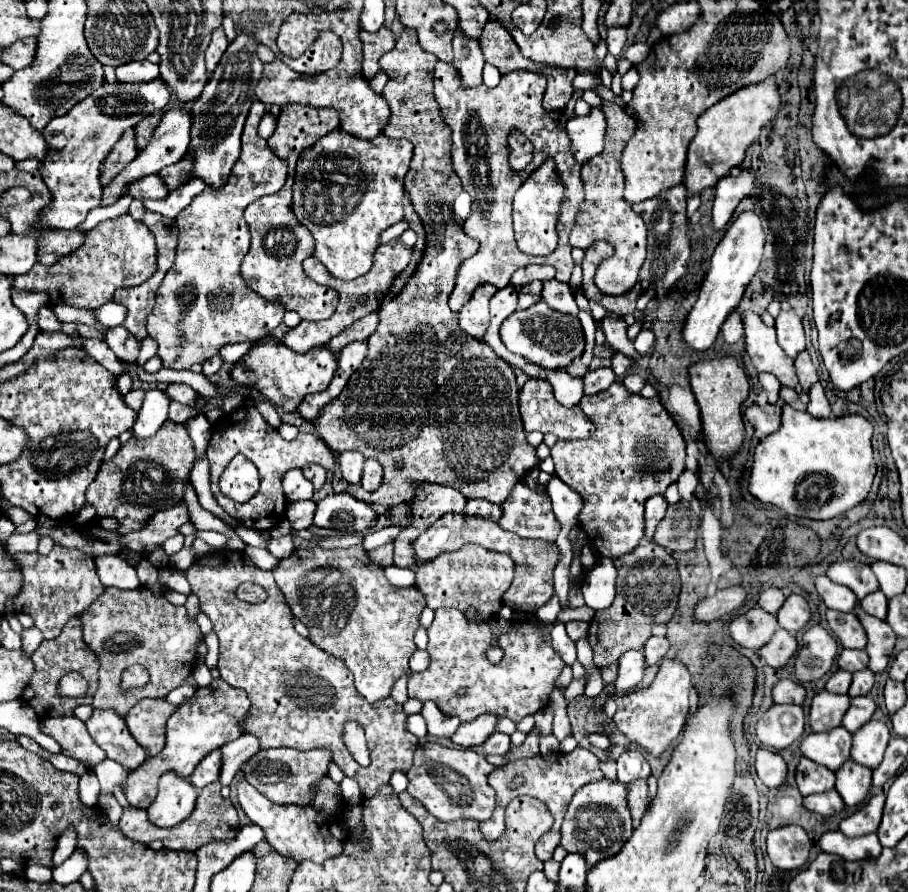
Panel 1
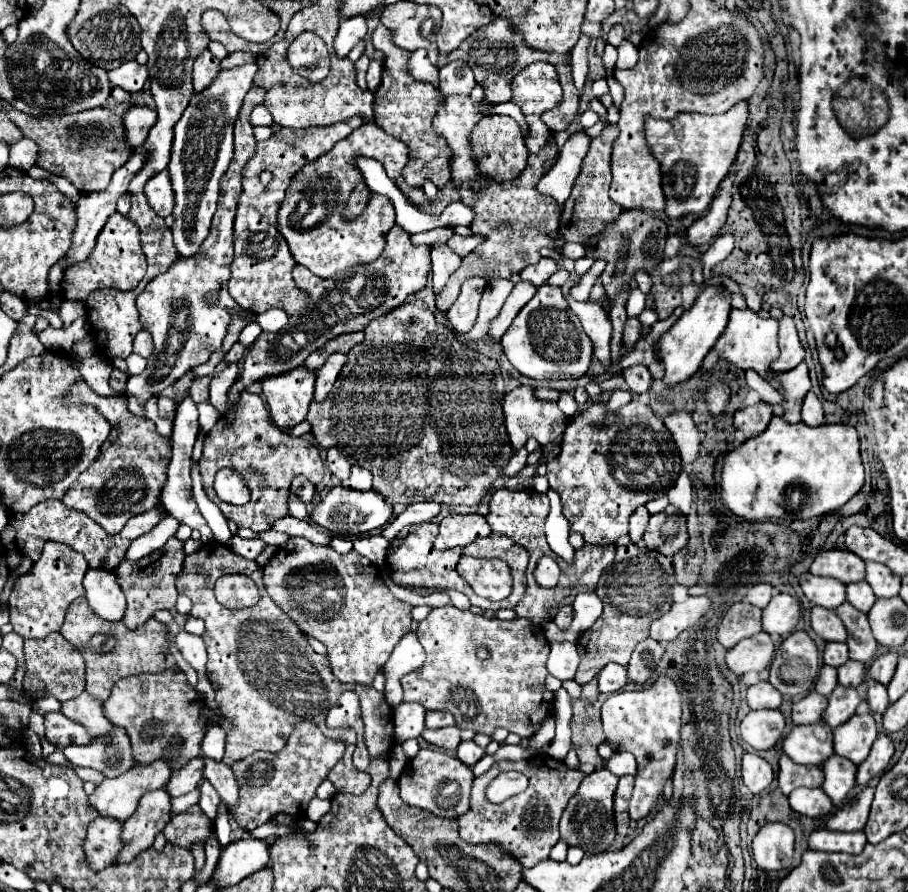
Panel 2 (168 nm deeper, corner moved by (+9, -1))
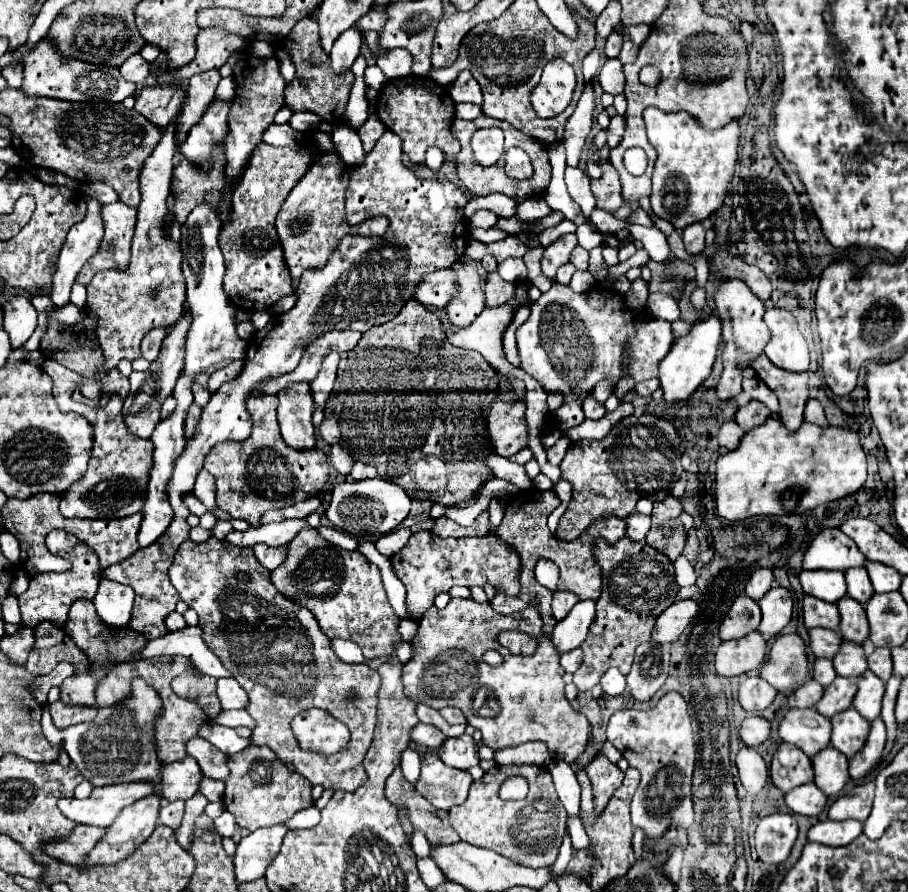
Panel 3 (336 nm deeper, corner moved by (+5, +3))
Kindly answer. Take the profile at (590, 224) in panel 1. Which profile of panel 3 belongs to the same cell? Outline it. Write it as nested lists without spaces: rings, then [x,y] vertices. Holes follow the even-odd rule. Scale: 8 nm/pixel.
[[[603,147],[601,155],[603,155],[603,163],[601,163],[603,177],[599,181],[591,181],[591,191],[595,193],[597,207],[613,211],[623,203],[621,183],[619,183],[619,175],[617,175],[615,167],[609,163],[609,149]]]

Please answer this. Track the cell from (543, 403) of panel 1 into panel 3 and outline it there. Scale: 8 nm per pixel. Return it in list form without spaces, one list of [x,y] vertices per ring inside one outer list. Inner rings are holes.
[[[495,399],[487,413],[487,435],[491,451],[501,457],[511,457],[527,447],[525,403],[503,403]]]

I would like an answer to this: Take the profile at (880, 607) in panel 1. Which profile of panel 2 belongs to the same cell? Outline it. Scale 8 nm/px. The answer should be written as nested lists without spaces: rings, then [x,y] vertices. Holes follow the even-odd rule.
[[[865,581],[847,585],[847,601],[849,601],[855,609],[859,609],[859,611],[863,611],[863,613],[869,613],[871,607],[873,607],[873,603],[875,603],[875,599],[877,599],[877,597],[875,597],[873,589],[871,589]]]

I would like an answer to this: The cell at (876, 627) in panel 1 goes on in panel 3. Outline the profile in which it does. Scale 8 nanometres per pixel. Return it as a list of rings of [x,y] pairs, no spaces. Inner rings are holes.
[[[845,595],[837,601],[837,607],[839,607],[839,617],[841,617],[843,639],[865,643],[867,641],[867,617],[863,613],[863,605]]]

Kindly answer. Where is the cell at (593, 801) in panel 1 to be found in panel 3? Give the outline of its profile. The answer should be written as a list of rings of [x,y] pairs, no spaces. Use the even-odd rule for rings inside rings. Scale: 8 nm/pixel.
[[[597,753],[595,759],[585,767],[595,795],[595,811],[601,813],[615,789],[623,783],[623,771],[611,763],[603,753]]]

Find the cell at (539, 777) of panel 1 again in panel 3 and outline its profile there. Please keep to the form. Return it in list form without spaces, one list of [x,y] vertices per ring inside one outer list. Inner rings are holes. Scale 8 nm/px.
[[[497,765],[471,785],[469,797],[463,805],[455,805],[449,809],[449,821],[451,821],[451,827],[459,833],[461,841],[491,849],[511,859],[517,865],[539,869],[539,867],[551,867],[557,859],[559,849],[547,849],[547,847],[561,845],[561,831],[553,831],[553,813],[559,809],[561,809],[559,799],[557,799],[553,781],[551,781],[551,773],[547,769],[537,767],[537,765],[521,765],[521,767]],[[513,775],[521,775],[527,779],[529,783],[527,797],[523,801],[497,799],[499,785]],[[537,845],[545,845],[545,849],[543,847],[531,849]]]

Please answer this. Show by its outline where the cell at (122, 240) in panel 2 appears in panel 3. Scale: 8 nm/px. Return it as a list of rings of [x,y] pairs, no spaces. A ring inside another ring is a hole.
[[[115,201],[101,207],[101,219],[105,235],[91,265],[97,261],[97,271],[103,269],[127,269],[131,257],[131,237],[137,221],[137,209]]]

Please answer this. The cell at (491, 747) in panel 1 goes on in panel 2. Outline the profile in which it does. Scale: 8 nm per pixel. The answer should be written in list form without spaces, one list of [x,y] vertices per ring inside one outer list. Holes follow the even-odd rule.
[[[461,741],[461,745],[457,747],[457,753],[455,753],[455,757],[461,759],[469,767],[473,767],[483,755],[485,755],[485,747],[477,745],[475,741]]]

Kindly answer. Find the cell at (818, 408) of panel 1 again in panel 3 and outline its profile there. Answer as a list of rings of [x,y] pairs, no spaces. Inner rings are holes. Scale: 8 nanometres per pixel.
[[[817,399],[807,401],[807,407],[805,407],[805,421],[815,423],[815,425],[819,425],[819,427],[825,427],[825,425],[827,425],[823,407],[821,407],[821,403],[819,403]]]

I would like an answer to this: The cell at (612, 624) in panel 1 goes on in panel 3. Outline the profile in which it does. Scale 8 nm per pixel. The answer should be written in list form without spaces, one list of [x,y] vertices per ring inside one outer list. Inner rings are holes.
[[[595,537],[593,555],[601,567],[603,591],[597,599],[597,617],[581,645],[583,663],[573,675],[573,683],[579,693],[593,689],[609,667],[617,667],[623,675],[629,673],[635,649],[651,639],[655,617],[673,603],[679,589],[675,583],[673,563],[667,561],[663,553],[657,553],[649,545],[635,543],[629,537],[623,537],[613,545],[603,537]]]

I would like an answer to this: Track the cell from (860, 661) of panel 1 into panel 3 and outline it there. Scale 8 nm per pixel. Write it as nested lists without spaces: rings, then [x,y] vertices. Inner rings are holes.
[[[815,627],[815,629],[809,629],[807,633],[809,633],[809,647],[811,647],[815,657],[831,659],[839,651],[841,637],[835,631]]]

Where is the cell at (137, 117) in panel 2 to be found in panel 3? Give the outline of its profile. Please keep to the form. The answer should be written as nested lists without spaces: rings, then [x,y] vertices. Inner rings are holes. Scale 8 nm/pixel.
[[[173,83],[165,87],[163,85],[143,87],[135,95],[135,111],[147,117],[151,123],[159,125],[159,129],[165,129],[179,115],[185,93],[187,93],[185,83]]]

